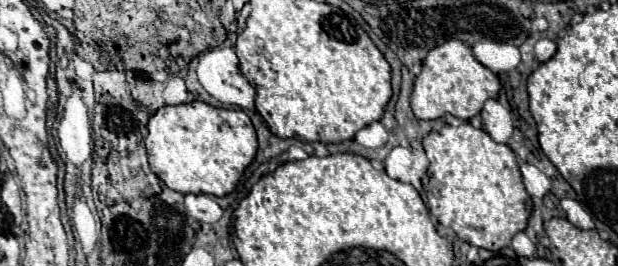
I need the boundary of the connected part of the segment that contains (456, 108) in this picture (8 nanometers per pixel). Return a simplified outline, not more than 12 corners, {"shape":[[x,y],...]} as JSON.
{"shape":[[447,40],[423,60],[419,120],[471,120],[497,98],[499,76],[469,44]]}

